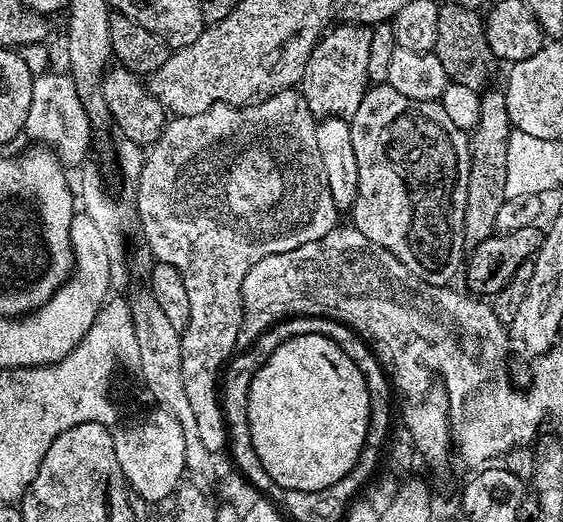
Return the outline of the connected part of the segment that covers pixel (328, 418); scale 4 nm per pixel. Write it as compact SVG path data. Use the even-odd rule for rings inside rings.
M302 333L281 343L281 347L277 347L277 351L273 351L273 355L269 355L269 359L257 371L257 375L249 387L249 435L253 439L253 451L257 451L257 459L261 459L261 467L265 467L265 471L269 471L269 479L273 479L273 483L282 489L308 493L309 491L328 489L330 485L337 483L337 479L344 477L357 463L363 450L363 444L367 441L368 427L369 391L365 387L365 375L361 375L357 363L353 363L353 359L349 359L349 355L345 355L345 351L341 351L341 347L337 343L333 343L331 337L320 333Z

